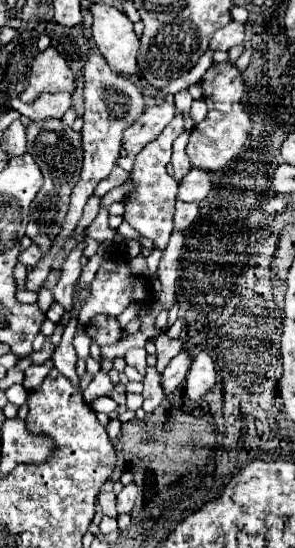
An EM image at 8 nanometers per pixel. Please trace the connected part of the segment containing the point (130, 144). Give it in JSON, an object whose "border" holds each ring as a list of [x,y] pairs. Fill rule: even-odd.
{"border":[[[170,103],[148,107],[144,115],[138,117],[138,121],[134,121],[124,131],[122,147],[130,155],[138,155],[150,141],[154,141],[162,133],[162,129],[174,119],[174,113],[176,113],[176,107]]]}

